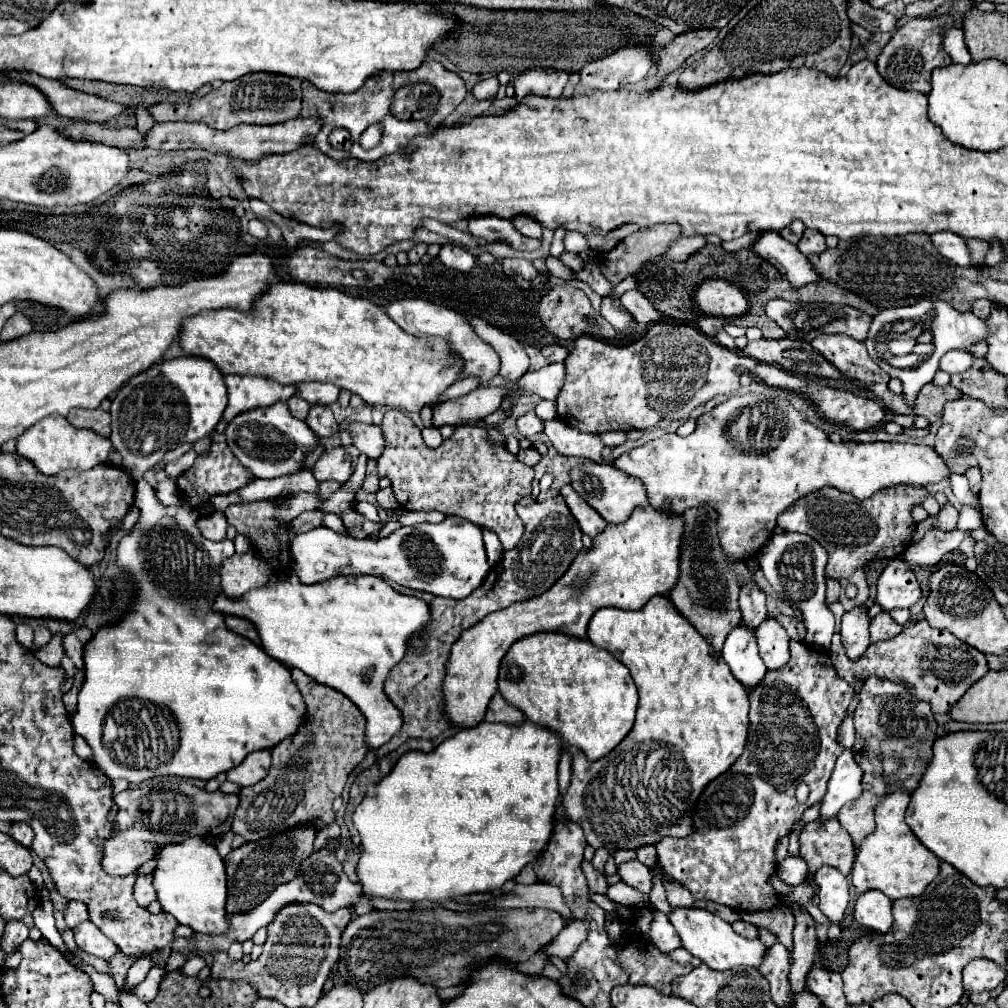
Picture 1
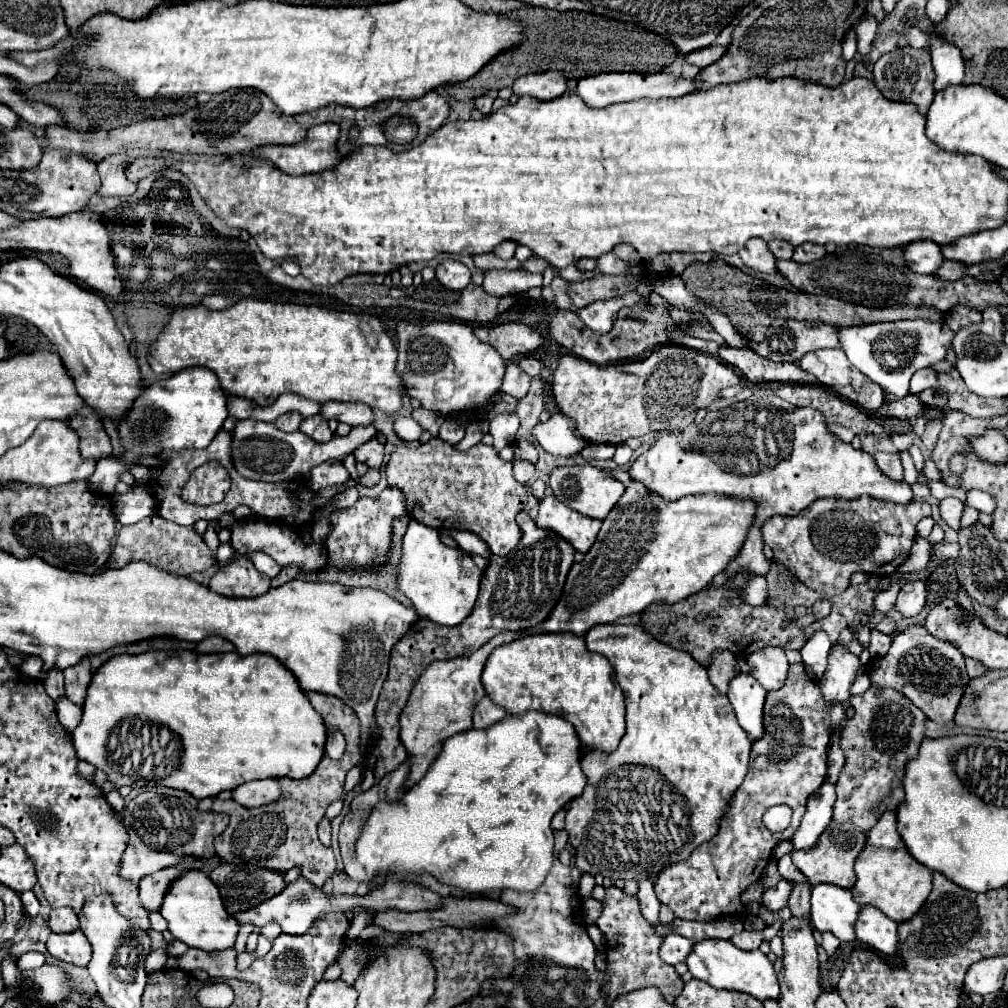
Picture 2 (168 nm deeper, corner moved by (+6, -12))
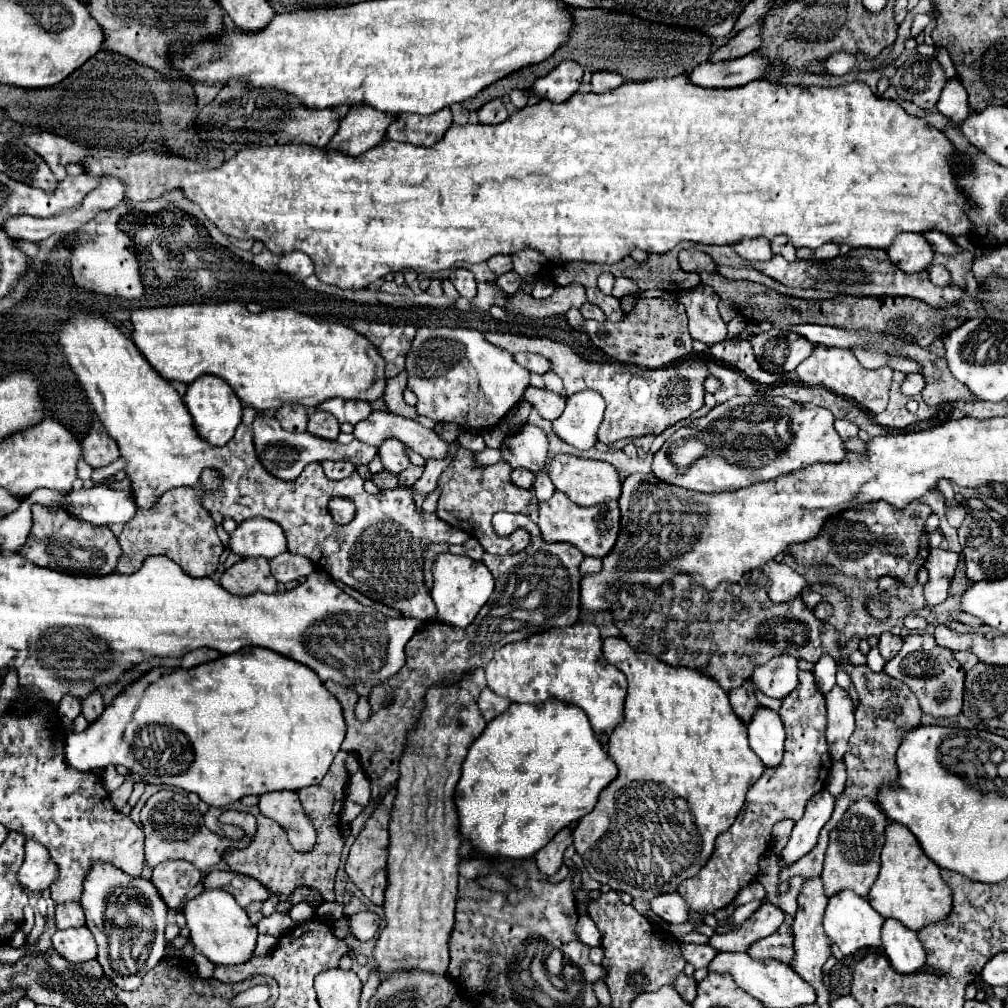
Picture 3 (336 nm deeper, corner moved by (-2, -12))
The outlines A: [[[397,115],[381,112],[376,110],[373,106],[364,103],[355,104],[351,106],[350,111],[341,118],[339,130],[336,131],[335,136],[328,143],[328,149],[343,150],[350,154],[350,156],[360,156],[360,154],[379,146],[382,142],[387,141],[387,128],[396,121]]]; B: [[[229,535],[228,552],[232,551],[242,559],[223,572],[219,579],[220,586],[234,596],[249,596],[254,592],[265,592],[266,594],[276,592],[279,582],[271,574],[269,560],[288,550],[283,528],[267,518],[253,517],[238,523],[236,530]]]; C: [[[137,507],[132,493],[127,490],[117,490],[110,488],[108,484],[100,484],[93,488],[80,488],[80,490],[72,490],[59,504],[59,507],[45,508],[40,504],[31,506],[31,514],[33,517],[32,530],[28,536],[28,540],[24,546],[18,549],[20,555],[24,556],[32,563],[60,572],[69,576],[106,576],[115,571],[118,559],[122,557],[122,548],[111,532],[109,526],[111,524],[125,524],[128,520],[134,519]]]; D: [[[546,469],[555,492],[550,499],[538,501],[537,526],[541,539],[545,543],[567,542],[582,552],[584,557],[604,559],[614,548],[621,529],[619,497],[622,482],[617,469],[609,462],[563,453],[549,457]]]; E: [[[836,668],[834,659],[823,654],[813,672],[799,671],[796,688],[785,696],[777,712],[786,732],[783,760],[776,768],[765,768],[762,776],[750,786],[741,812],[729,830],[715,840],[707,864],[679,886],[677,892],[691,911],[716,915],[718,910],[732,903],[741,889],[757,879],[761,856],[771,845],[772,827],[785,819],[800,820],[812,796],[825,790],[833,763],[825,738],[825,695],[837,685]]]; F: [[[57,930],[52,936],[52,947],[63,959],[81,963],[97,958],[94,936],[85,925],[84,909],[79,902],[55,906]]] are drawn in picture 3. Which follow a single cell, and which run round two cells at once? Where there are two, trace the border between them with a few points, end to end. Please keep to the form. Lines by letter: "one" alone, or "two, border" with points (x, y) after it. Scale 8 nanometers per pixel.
A: one
B: two, border (242, 558), (263, 556), (268, 560)
C: two, border (58, 507), (75, 519), (93, 525), (106, 525), (108, 527)
D: two, border (555, 491), (561, 491), (574, 502), (586, 506), (608, 498), (618, 500)
E: two, border (813, 672), (815, 685), (825, 694)
F: two, border (84, 925), (70, 927), (57, 929)

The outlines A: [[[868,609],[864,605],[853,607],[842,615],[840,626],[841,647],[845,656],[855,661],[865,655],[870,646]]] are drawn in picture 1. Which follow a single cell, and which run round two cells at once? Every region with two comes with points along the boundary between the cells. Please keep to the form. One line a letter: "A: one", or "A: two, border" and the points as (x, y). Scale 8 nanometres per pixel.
A: one

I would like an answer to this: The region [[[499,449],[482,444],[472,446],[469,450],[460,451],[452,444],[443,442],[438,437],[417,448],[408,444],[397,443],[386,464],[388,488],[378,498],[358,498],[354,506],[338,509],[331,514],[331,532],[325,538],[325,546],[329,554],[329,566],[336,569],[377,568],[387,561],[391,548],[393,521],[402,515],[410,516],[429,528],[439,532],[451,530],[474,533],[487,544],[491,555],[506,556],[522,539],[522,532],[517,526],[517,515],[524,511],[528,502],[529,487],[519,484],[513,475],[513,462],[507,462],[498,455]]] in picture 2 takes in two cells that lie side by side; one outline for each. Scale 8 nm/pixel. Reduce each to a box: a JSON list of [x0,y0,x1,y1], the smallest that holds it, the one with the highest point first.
[[385,437,530,556],[325,487,406,569]]

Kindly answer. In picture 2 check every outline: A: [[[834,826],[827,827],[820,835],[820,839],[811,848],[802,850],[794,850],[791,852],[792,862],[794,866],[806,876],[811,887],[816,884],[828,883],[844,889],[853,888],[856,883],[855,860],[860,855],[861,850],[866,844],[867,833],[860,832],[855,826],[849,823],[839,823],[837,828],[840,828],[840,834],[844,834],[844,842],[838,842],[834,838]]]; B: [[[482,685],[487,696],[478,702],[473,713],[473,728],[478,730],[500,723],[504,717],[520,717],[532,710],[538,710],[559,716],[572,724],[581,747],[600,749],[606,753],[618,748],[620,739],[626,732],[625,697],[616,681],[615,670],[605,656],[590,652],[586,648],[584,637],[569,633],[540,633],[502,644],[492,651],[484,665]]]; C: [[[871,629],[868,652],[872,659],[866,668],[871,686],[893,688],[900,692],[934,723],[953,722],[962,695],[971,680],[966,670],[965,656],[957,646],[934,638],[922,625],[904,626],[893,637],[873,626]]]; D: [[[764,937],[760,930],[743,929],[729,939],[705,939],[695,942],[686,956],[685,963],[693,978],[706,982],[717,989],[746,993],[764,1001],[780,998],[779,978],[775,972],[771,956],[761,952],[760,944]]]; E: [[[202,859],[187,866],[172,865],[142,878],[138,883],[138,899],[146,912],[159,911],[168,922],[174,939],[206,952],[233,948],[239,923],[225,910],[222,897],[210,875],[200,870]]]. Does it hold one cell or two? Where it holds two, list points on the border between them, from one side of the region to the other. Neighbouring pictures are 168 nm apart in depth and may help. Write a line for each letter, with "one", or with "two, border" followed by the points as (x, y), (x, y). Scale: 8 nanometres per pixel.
A: one
B: two, border (487, 694), (498, 704), (509, 715)
C: two, border (893, 637), (887, 651), (883, 655), (872, 658)
D: two, border (729, 938), (741, 949), (758, 950)
E: two, border (199, 869), (186, 869), (167, 887), (159, 905), (159, 910)

